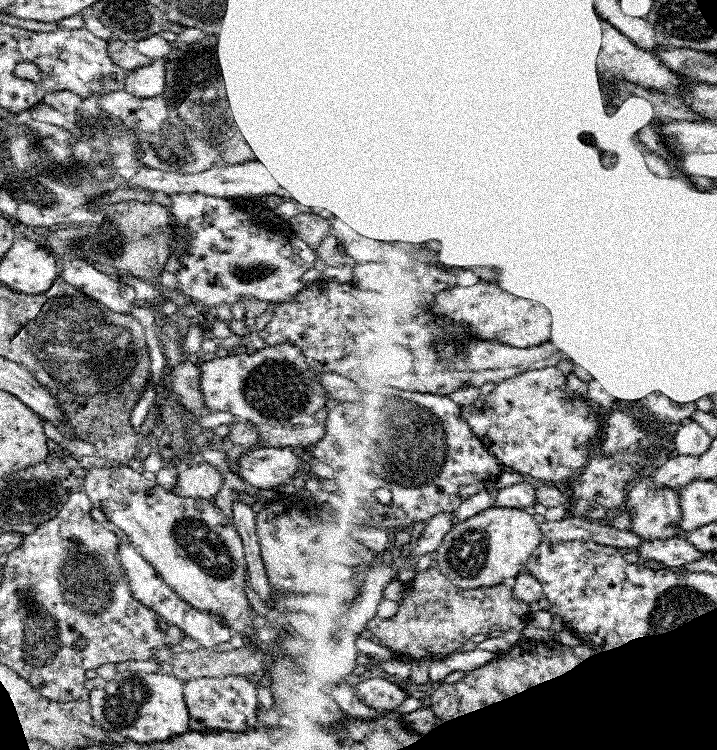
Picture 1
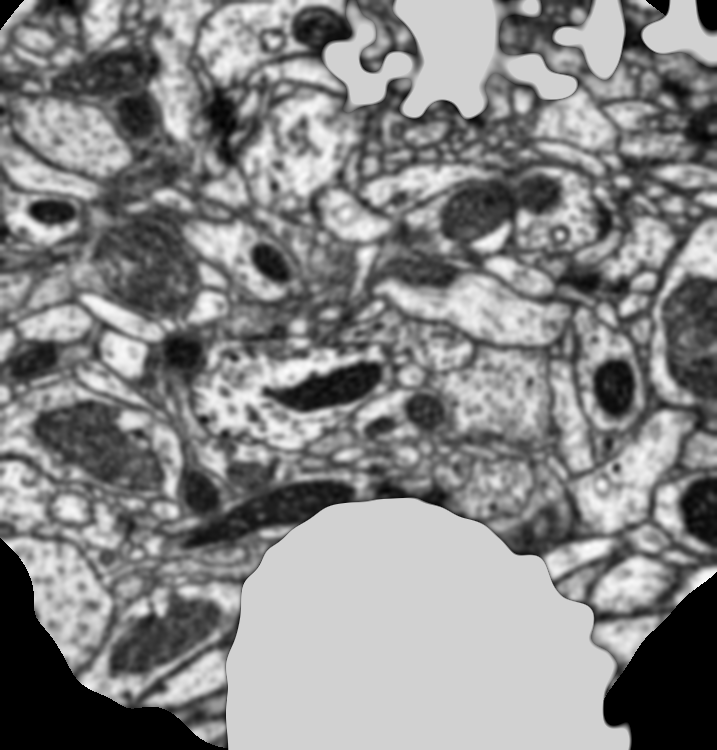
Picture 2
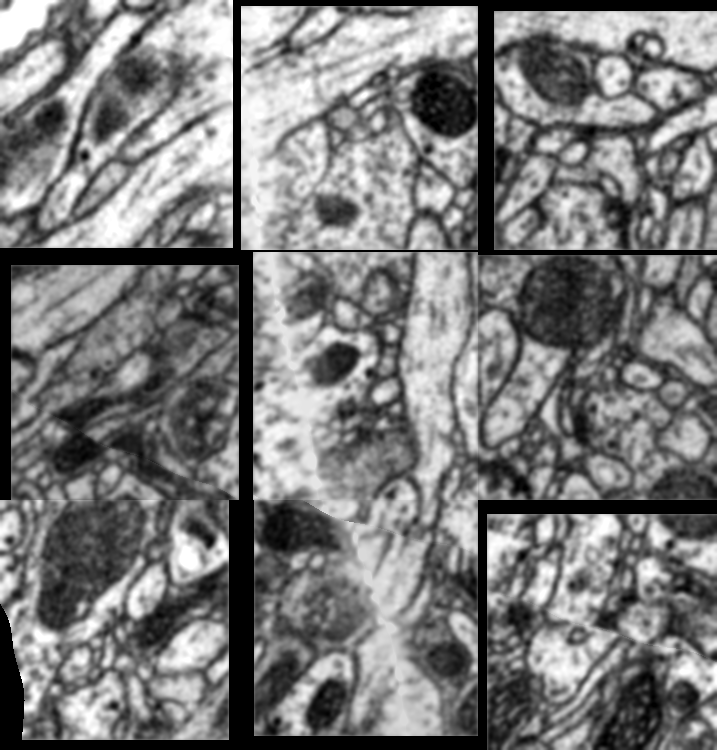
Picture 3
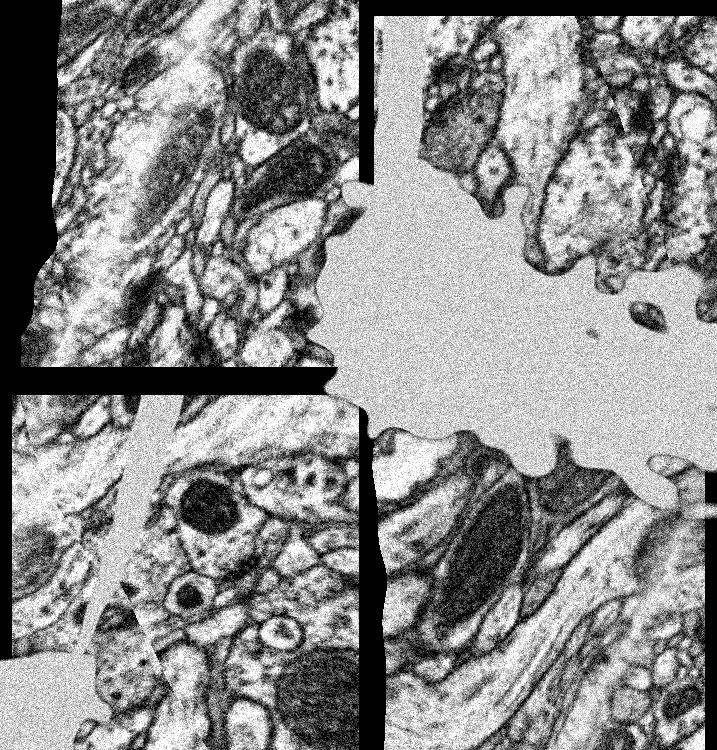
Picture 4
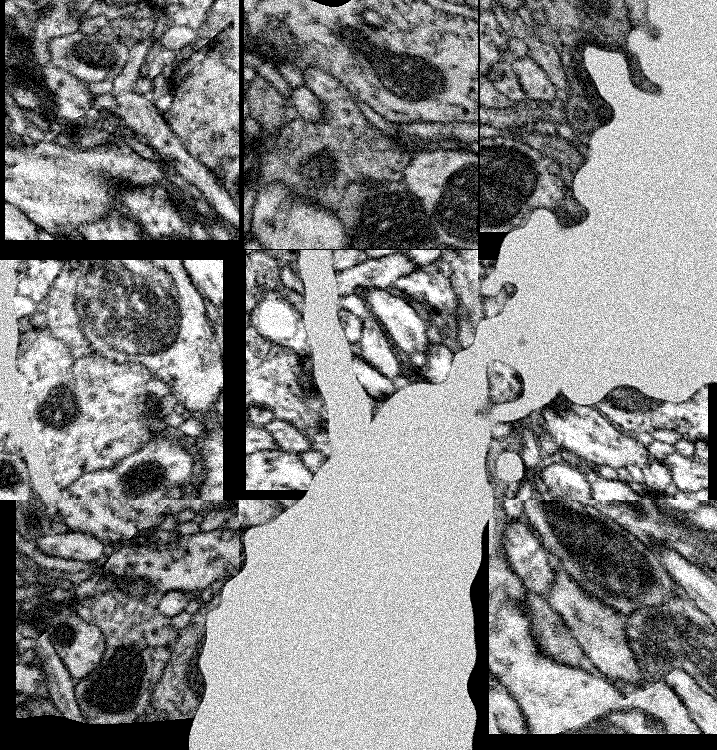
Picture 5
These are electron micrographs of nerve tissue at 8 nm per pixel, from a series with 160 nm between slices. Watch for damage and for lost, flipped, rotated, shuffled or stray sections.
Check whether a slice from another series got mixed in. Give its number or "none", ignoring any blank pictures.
none

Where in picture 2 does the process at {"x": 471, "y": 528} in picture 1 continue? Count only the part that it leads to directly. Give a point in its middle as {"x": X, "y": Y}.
{"x": 573, "y": 118}

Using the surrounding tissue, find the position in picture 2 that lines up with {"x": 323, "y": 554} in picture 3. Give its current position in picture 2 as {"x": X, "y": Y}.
{"x": 181, "y": 315}

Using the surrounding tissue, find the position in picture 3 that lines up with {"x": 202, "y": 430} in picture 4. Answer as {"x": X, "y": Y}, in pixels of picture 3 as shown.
{"x": 421, "y": 24}

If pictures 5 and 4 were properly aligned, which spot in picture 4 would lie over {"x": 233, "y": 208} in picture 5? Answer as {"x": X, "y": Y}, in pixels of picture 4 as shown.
{"x": 197, "y": 622}

